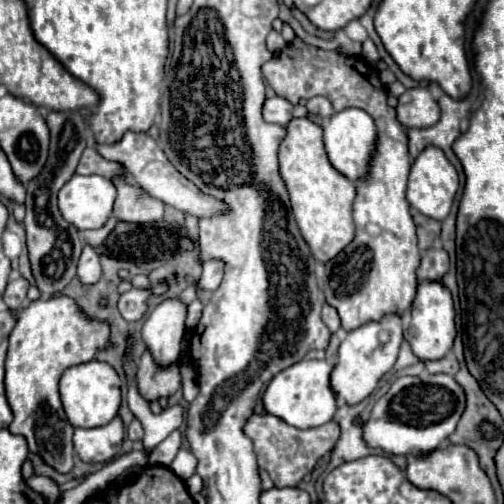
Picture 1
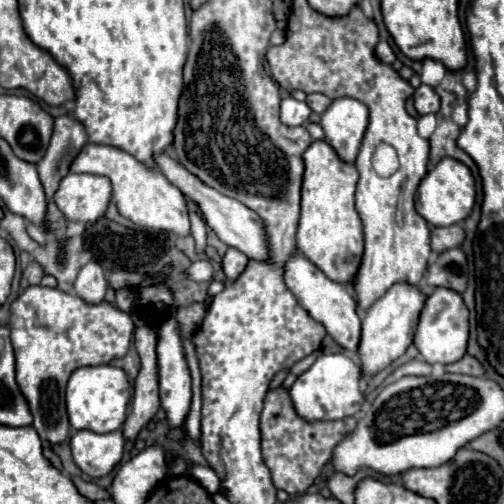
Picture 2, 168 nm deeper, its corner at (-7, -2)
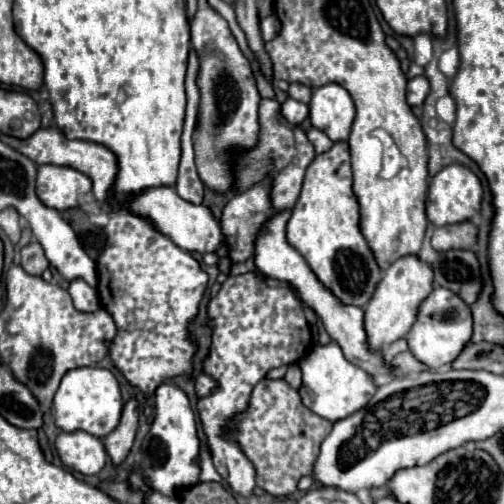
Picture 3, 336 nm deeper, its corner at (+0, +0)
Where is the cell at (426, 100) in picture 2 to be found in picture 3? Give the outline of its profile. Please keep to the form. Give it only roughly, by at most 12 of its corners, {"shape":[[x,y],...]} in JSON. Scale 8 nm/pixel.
{"shape":[[425,76],[407,82],[407,102],[421,106],[429,94]]}

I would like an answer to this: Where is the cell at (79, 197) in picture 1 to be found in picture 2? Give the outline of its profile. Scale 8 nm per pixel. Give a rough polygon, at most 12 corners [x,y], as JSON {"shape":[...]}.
{"shape":[[68,174],[54,202],[70,222],[94,224],[112,202],[106,176]]}

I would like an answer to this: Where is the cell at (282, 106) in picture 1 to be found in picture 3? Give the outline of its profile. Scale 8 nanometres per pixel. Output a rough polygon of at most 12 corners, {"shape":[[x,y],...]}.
{"shape":[[293,98],[281,112],[293,126],[309,116],[309,106]]}

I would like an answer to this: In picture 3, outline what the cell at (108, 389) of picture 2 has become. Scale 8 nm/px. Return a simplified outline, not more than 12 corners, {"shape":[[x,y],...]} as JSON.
{"shape":[[69,370],[53,400],[63,432],[105,438],[119,424],[117,378]]}

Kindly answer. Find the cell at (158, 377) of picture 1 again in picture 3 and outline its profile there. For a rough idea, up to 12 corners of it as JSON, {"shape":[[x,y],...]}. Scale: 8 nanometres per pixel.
{"shape":[[129,400],[119,426],[103,438],[111,462],[121,464],[135,440],[139,404]]}

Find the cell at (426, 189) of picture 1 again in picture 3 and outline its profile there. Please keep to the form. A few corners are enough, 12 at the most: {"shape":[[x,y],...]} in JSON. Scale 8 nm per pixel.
{"shape":[[447,166],[429,184],[427,218],[435,226],[481,212],[481,180]]}

